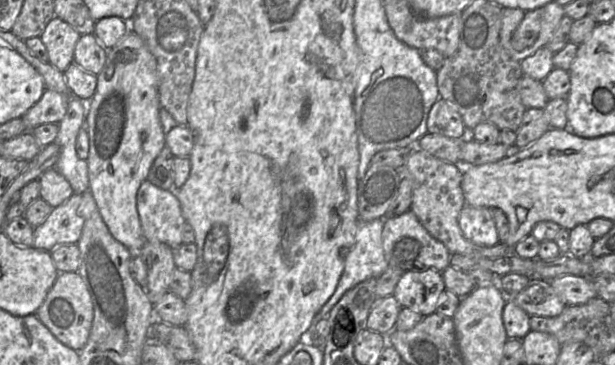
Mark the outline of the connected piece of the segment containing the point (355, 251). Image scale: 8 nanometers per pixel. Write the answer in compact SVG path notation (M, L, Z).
M376 219L373 221L365 222L360 221L356 232L355 244L349 250L344 258L344 270L338 281L336 289L329 300L323 305L320 311L314 316L311 326L309 329L302 334L300 342L304 344L311 344L311 334L317 323L327 318L330 310L333 306L341 299L341 297L350 289L355 287L357 284L371 279L380 277L388 269L388 263L384 256L382 246L382 230L383 230L384 219Z

